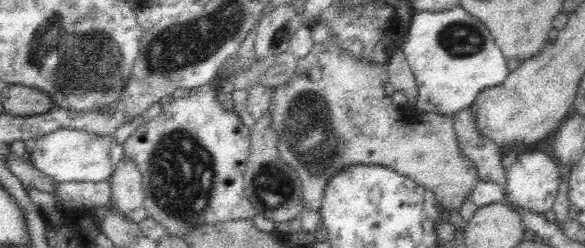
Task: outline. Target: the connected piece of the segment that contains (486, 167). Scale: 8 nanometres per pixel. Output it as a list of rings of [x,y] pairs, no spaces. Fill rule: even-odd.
[[[471,108],[461,109],[452,116],[455,120],[455,136],[459,142],[461,153],[466,155],[477,169],[479,179],[494,181],[505,188],[507,172],[501,166],[502,150],[495,142],[484,139],[474,123],[475,111]]]

